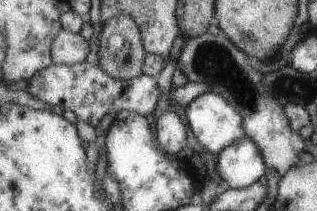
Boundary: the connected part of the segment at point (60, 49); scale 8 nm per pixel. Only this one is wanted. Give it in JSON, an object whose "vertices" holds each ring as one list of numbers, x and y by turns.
{"vertices":[[61,30,52,45,52,58,55,64,75,65,85,62,89,55,89,40,83,35]]}

